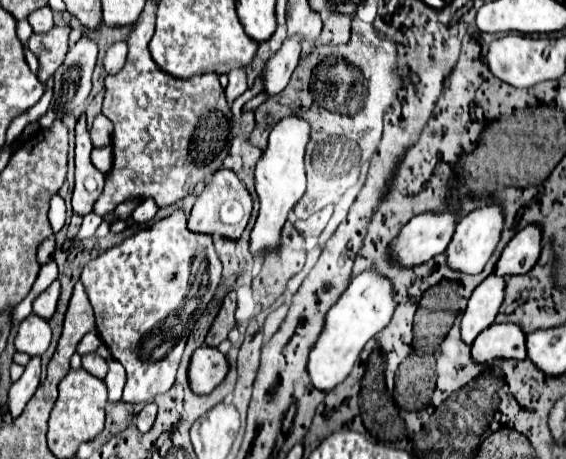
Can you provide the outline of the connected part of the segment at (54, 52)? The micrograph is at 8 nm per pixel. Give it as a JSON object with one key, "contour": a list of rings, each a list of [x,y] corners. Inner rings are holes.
{"contour":[[[63,25],[63,27],[53,27],[47,33],[39,33],[39,35],[31,35],[29,37],[27,47],[39,59],[37,79],[43,85],[57,71],[57,67],[63,63],[63,59],[67,55],[67,49],[69,49],[67,47],[69,33],[71,33],[71,27],[69,25]]]}

